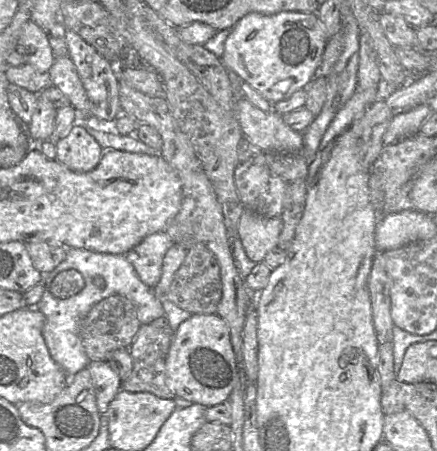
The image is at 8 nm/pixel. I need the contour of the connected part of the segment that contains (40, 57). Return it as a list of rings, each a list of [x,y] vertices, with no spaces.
[[[32,19],[26,22],[18,44],[24,49],[26,63],[41,72],[48,72],[55,55],[45,32]]]

